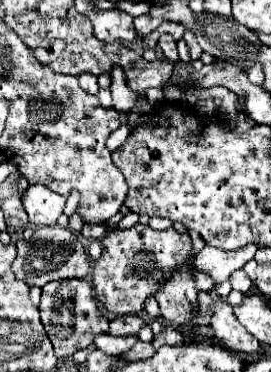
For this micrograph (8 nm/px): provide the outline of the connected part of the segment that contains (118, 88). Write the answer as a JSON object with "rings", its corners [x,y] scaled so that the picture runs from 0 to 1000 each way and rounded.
{"rings":[[[421,183],[421,188],[413,188],[413,231],[406,231],[406,247],[413,247],[421,290],[428,290],[435,301],[472,301],[472,296],[494,290],[502,247],[487,247],[487,242],[465,231],[465,210],[458,210],[450,183]]]}

